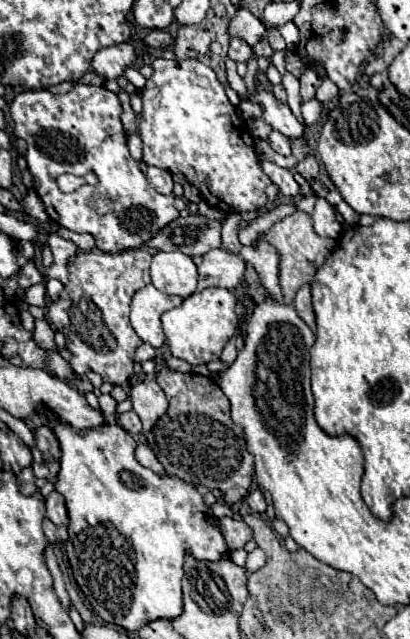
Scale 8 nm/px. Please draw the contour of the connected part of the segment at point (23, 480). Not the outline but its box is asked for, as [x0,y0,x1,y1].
[16,467,36,495]

